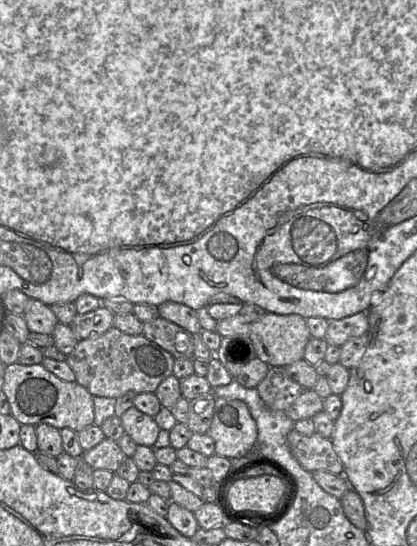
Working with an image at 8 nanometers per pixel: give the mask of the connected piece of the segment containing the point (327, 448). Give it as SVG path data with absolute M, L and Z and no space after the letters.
M293 428L287 435L287 444L293 456L307 471L325 470L343 475L343 466L331 439L316 432L306 436Z

